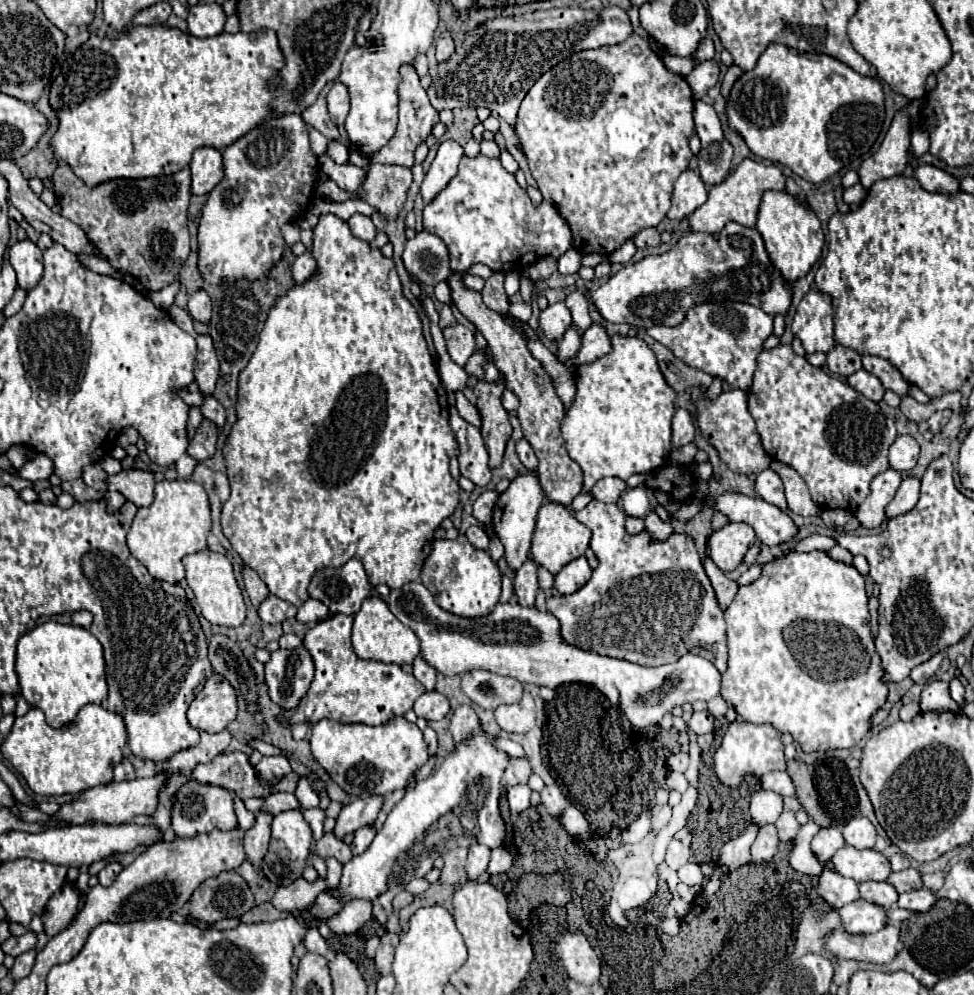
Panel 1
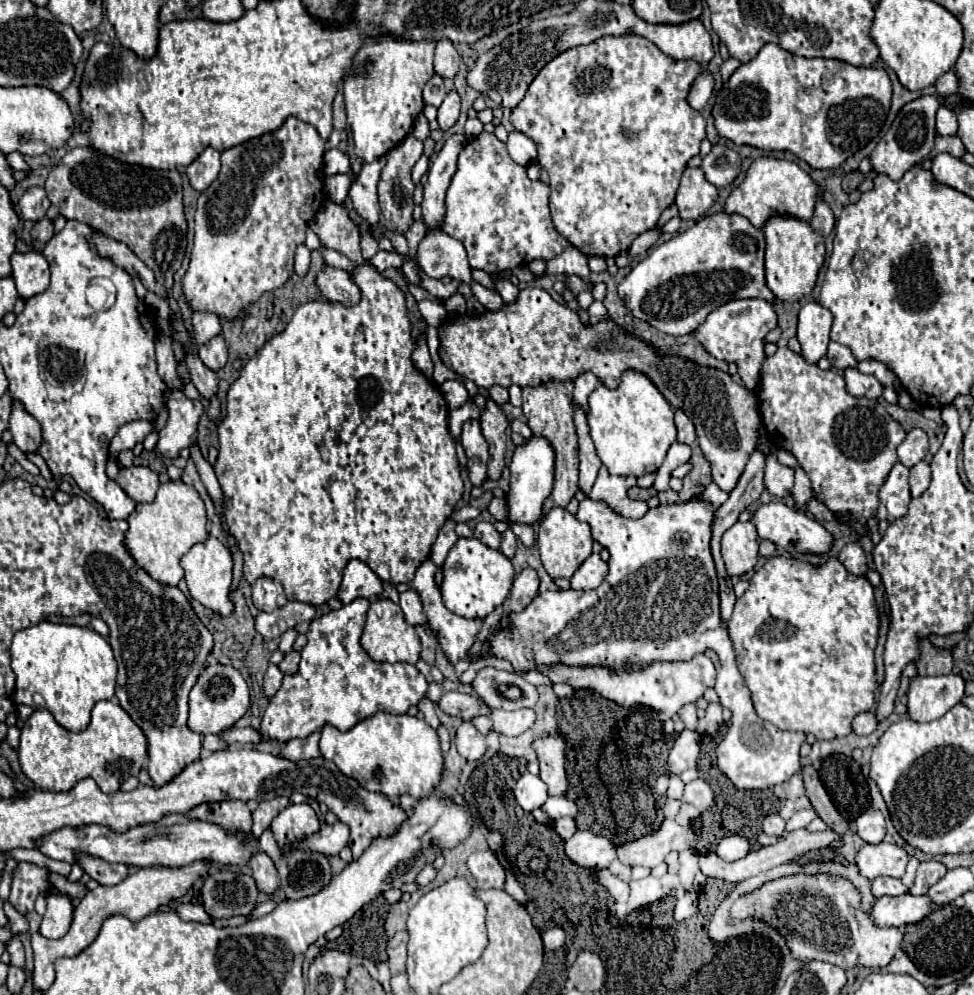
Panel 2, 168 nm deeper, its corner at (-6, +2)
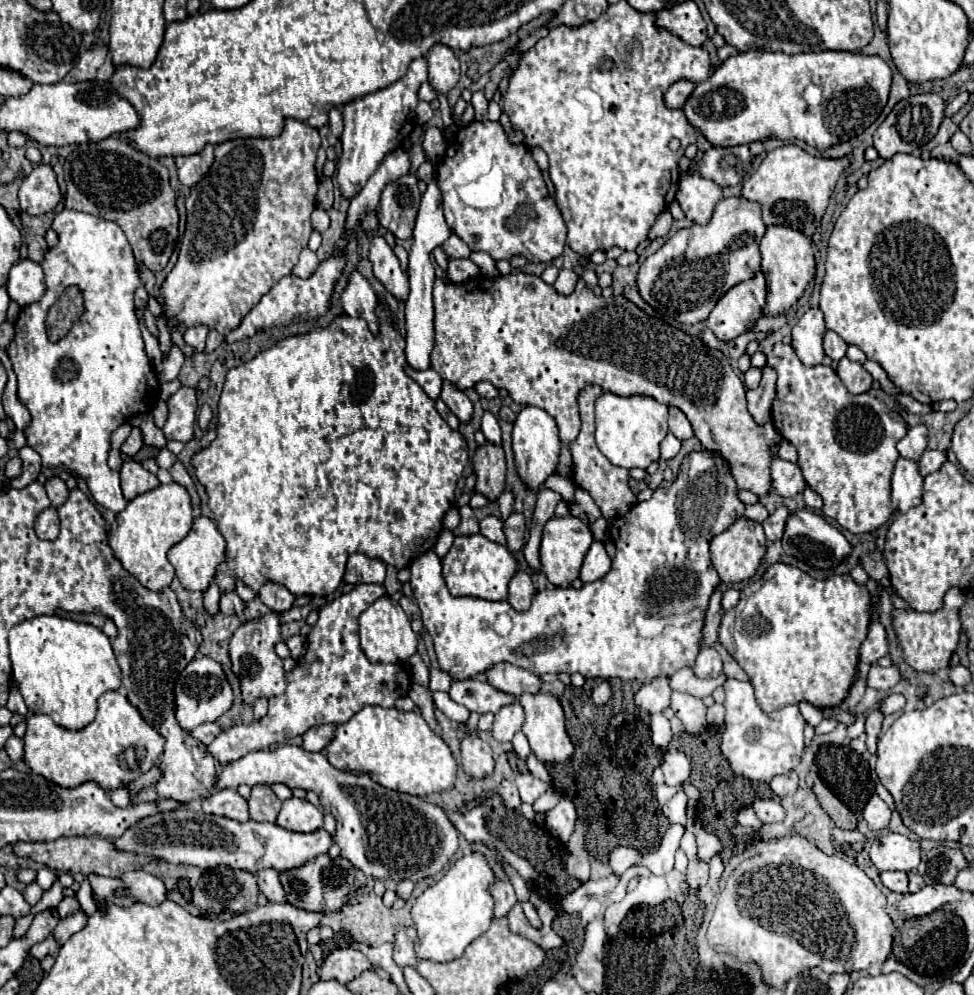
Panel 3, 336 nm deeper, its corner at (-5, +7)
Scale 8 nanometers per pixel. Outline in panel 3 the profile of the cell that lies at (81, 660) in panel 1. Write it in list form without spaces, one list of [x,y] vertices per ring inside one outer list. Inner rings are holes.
[[[59,616],[25,620],[9,630],[9,652],[13,680],[25,698],[29,712],[47,714],[55,724],[69,730],[79,730],[93,722],[97,698],[107,690],[119,690],[121,686],[121,670],[111,640],[91,624]]]

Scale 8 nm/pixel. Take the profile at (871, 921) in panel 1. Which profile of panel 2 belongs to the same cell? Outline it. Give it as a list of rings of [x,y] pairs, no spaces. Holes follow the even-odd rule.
[[[906,893],[900,897],[880,897],[870,915],[880,927],[902,927],[922,921],[930,913],[932,905],[934,903],[928,895]]]

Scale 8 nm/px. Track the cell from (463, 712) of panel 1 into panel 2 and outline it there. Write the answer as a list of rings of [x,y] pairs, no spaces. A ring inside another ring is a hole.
[[[464,721],[458,727],[458,731],[456,731],[456,747],[458,747],[458,753],[466,761],[478,761],[486,753],[484,735],[470,721]]]

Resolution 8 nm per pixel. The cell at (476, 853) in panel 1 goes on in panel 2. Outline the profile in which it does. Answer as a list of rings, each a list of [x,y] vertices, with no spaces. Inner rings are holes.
[[[476,851],[468,857],[468,867],[478,889],[504,889],[506,873],[492,851]]]

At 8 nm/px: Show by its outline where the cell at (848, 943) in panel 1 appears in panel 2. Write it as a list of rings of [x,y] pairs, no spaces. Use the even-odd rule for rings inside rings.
[[[826,873],[778,877],[752,893],[740,895],[730,909],[728,923],[734,925],[744,919],[766,921],[780,931],[796,961],[826,961],[844,971],[852,967],[886,967],[902,941],[898,927],[878,927],[872,917],[860,909],[860,893],[848,879]]]

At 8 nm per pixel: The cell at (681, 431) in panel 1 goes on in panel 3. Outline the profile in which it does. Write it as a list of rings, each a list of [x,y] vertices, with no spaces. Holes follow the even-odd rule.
[[[669,408],[669,430],[679,438],[679,440],[687,440],[693,436],[693,428],[689,424],[689,420],[685,418],[685,414],[679,408]]]

